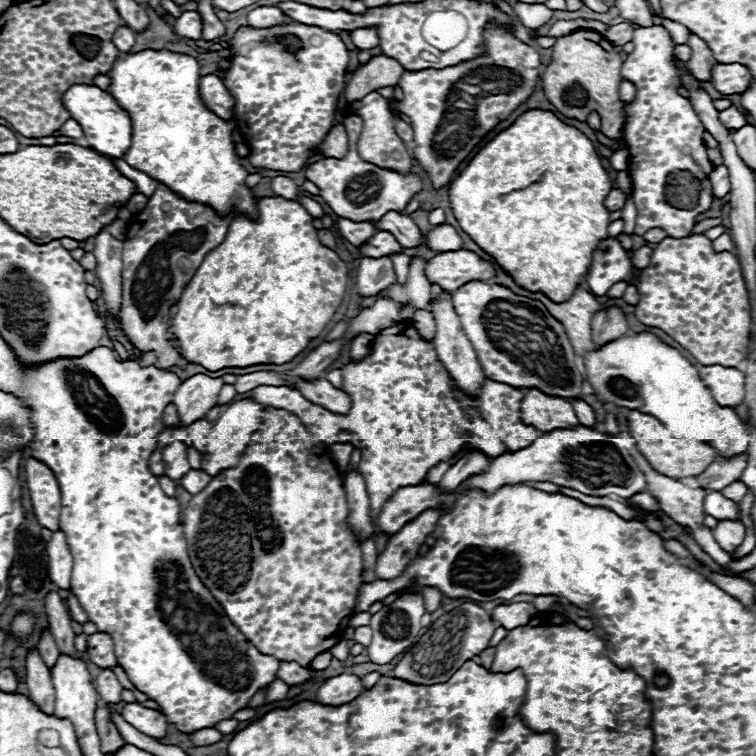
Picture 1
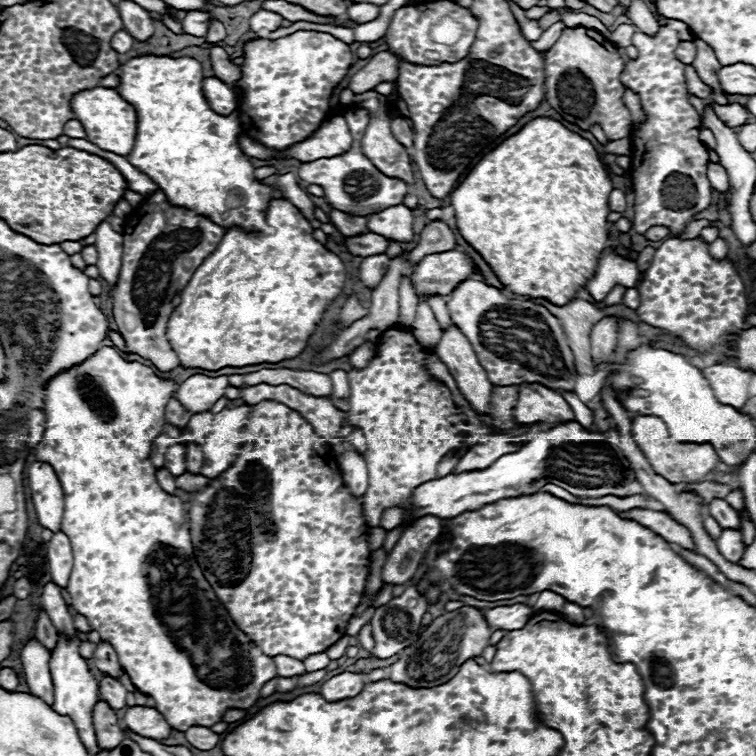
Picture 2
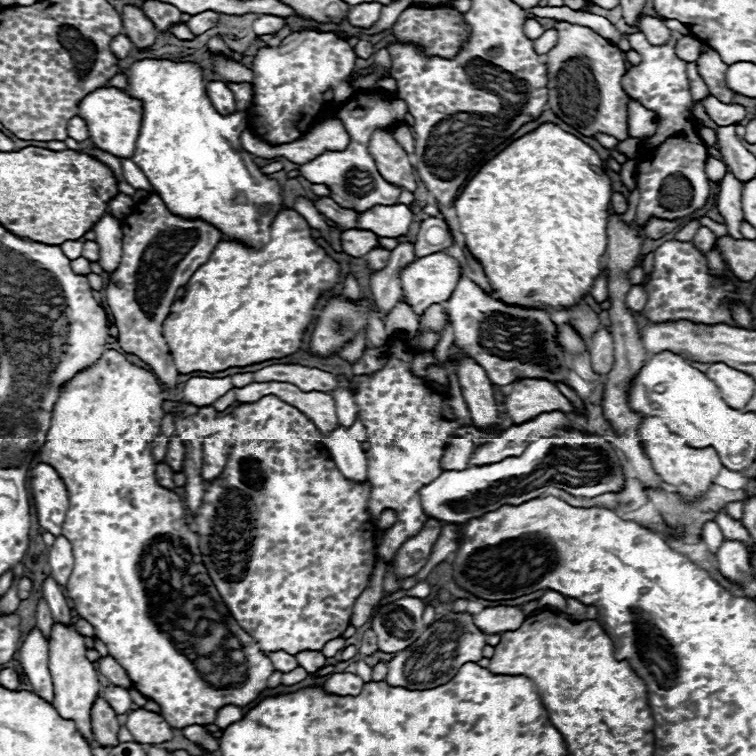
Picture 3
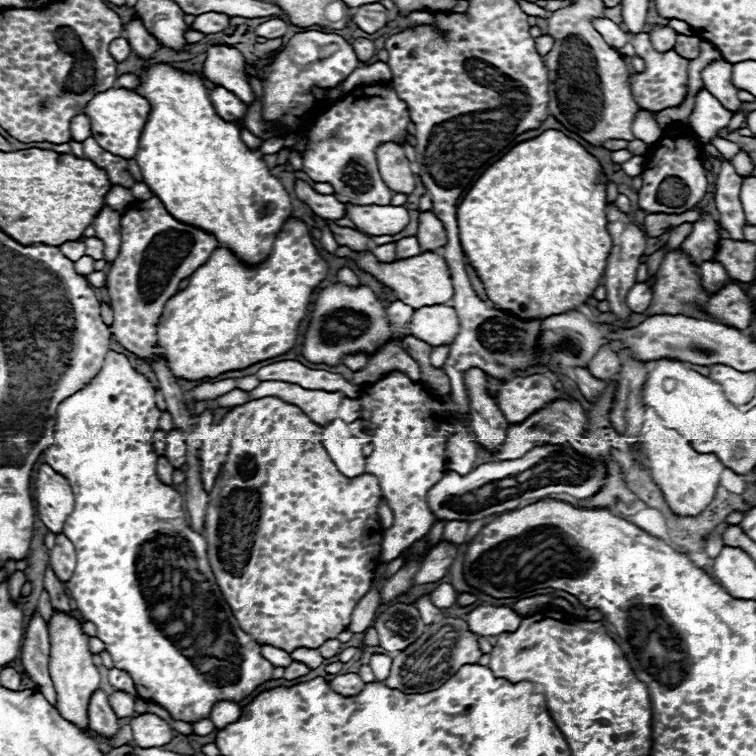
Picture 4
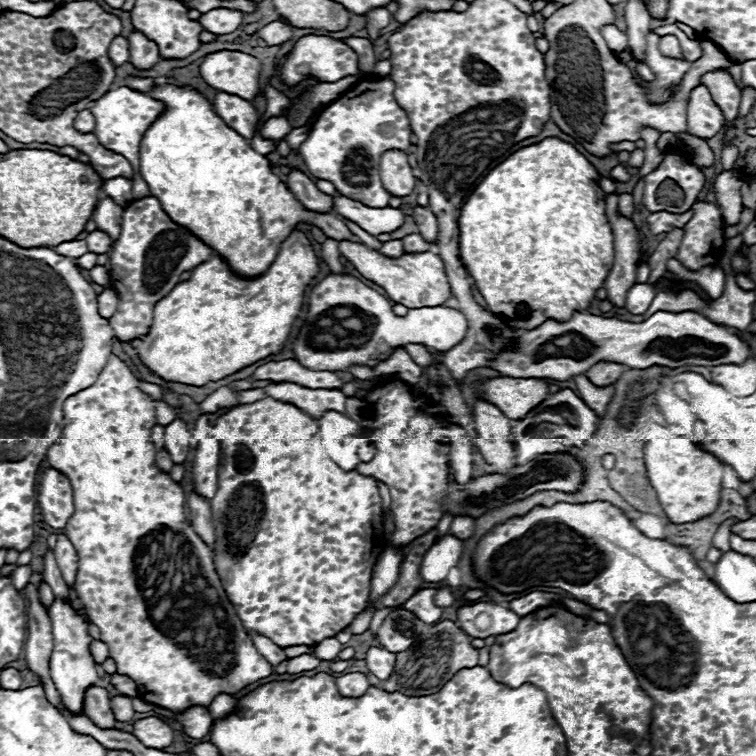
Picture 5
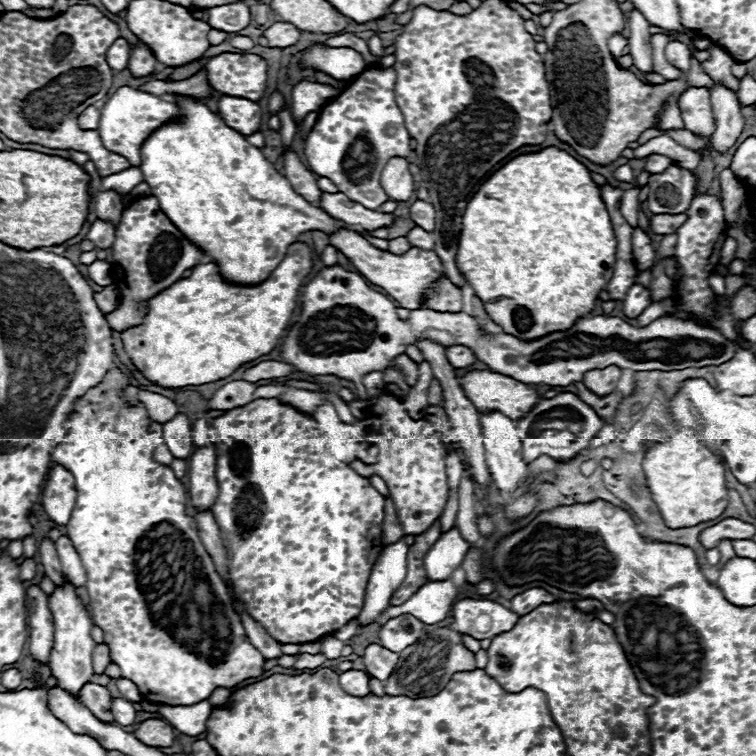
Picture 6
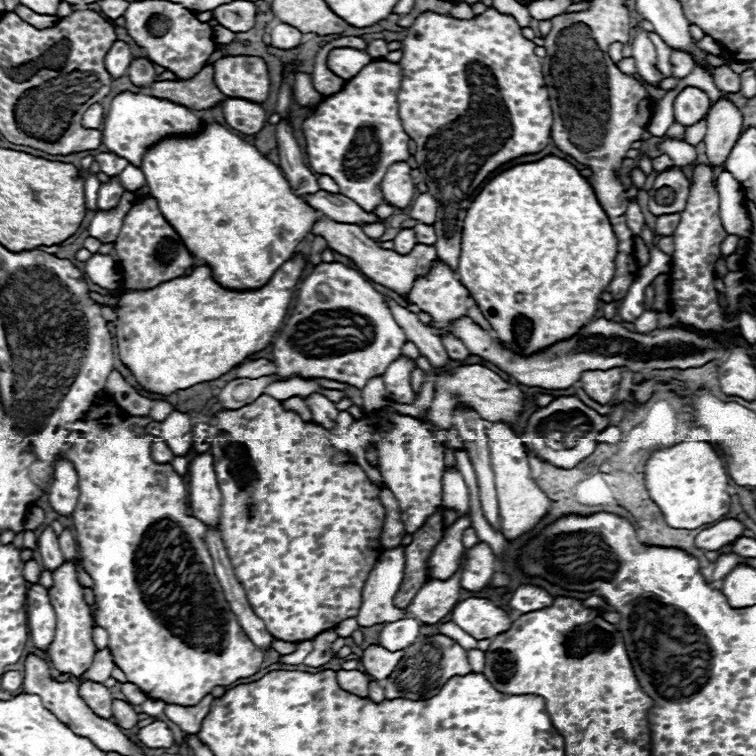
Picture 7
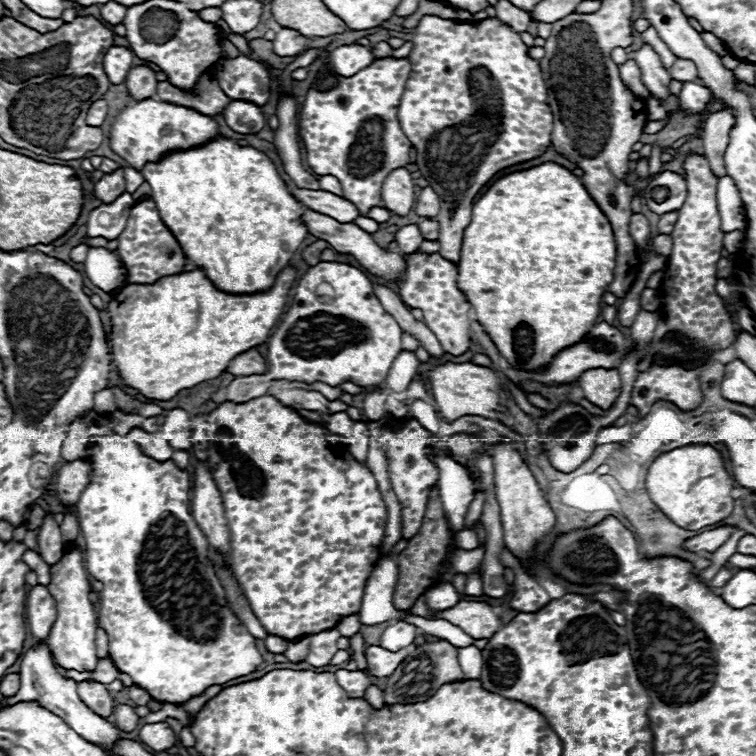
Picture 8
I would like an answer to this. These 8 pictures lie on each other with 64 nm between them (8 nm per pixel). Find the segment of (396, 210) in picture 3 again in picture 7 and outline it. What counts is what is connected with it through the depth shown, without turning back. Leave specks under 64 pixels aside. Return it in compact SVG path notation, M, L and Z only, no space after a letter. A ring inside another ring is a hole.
M316 192L302 196L314 210L322 212L324 216L336 220L336 222L380 222L372 212L364 212L356 202L342 194L330 194L330 192Z

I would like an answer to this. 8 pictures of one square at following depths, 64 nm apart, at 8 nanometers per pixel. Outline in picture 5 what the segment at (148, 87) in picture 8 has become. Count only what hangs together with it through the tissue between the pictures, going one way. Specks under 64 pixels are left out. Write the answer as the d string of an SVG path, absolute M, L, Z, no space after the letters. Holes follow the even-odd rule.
M138 30L132 32L128 42L130 42L130 64L134 68L150 70L160 60L158 46L148 38L144 38L144 34L140 34Z

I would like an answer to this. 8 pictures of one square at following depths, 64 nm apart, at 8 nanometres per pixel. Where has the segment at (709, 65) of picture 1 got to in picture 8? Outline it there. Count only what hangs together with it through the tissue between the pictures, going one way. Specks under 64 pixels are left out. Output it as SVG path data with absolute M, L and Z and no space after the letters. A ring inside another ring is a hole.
M720 110L716 114L710 114L704 126L704 156L708 160L708 166L716 178L726 176L724 170L724 152L728 146L728 134L734 126L734 118L728 110Z

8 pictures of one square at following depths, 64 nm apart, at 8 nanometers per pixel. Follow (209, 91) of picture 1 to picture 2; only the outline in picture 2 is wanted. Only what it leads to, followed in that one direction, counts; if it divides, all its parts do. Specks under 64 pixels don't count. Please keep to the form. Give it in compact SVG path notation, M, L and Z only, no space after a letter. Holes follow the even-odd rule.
M204 78L204 94L208 94L208 102L212 102L212 110L218 114L232 114L236 110L236 96L222 80Z

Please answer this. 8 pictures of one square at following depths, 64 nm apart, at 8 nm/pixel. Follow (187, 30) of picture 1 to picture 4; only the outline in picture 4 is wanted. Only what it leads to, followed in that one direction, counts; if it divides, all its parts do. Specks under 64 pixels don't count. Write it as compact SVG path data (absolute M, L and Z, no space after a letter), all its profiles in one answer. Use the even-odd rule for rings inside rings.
M208 12L208 14L198 14L196 20L192 22L194 30L206 32L206 34L216 34L224 32L230 26L230 16L222 12Z

